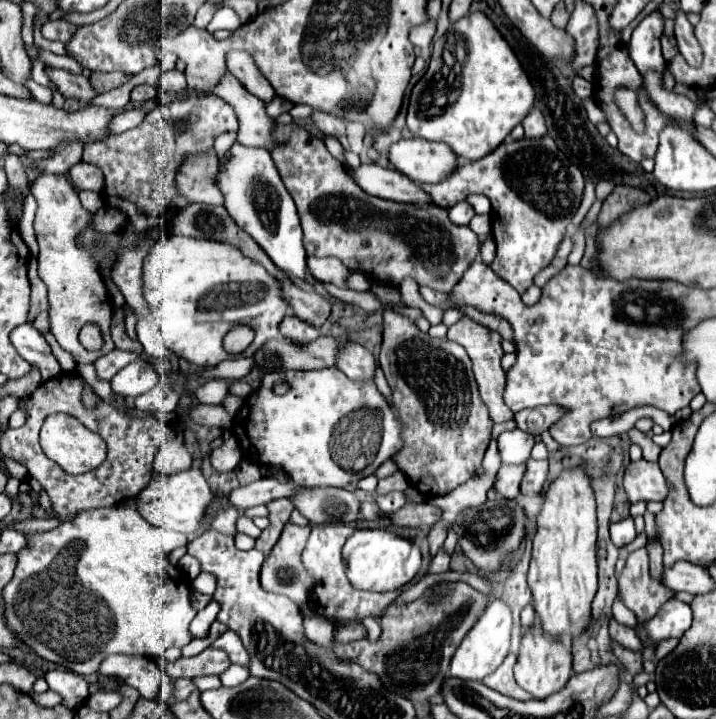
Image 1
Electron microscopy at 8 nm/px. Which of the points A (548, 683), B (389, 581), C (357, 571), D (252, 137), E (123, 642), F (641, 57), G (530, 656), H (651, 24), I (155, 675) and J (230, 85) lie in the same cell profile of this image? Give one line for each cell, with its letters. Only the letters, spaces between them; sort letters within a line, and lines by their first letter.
A G
B C
D J
E
F H
I

